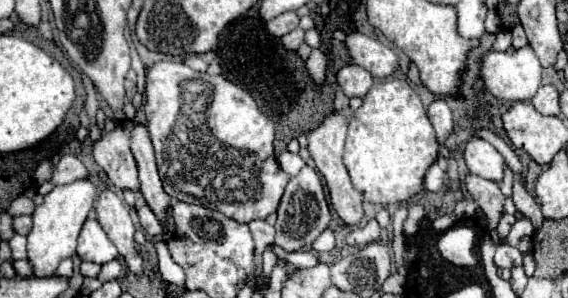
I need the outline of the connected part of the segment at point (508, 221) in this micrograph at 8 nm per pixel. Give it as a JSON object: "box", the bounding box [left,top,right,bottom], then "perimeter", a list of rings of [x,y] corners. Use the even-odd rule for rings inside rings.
{"box":[496,213,516,239],"perimeter":[[[504,213],[502,217],[500,217],[500,221],[498,221],[498,227],[496,227],[496,231],[498,231],[498,235],[500,235],[500,239],[506,239],[508,237],[508,233],[510,233],[510,227],[512,227],[512,223],[516,221],[516,217],[512,217],[512,215],[508,215],[508,213]]]}

